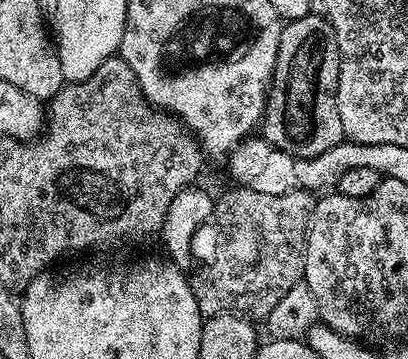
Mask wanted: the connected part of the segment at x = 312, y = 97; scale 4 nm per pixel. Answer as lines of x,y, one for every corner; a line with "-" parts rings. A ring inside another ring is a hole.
300,17
291,25
297,30
282,32
273,84
269,86
269,102
265,105
259,133
277,149
296,157
315,157
346,140
337,106
341,56
328,17

